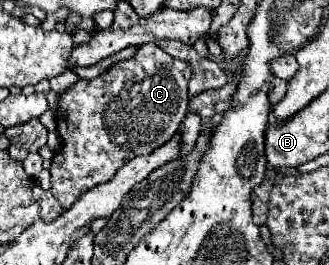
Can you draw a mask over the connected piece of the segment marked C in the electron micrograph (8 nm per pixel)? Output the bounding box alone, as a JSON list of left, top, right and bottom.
[51,42,191,210]

